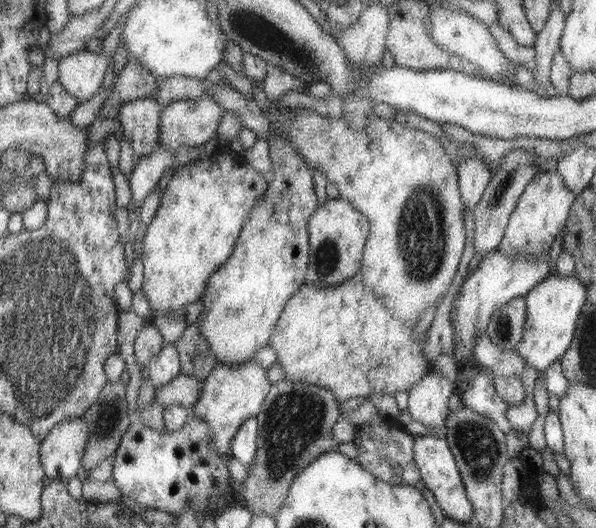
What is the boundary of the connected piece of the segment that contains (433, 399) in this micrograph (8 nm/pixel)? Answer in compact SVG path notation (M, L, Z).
M431 370L408 392L408 412L427 428L443 429L452 413L449 398L455 390L455 384L447 376Z

